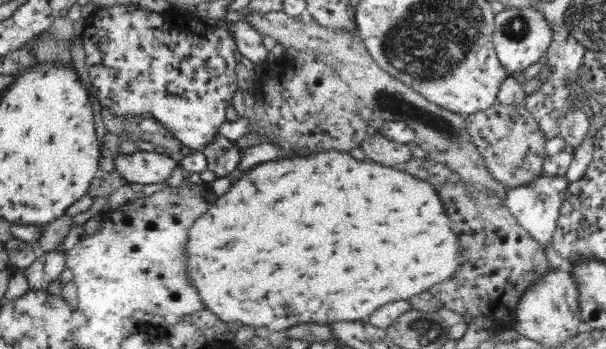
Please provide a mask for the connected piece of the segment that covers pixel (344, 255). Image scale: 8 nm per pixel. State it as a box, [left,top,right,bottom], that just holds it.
[186,149,463,332]

